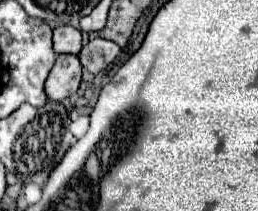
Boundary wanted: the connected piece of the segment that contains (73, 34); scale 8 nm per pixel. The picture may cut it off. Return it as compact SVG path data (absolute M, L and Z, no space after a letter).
M57 26L53 30L53 50L57 54L79 54L81 32L73 26Z

